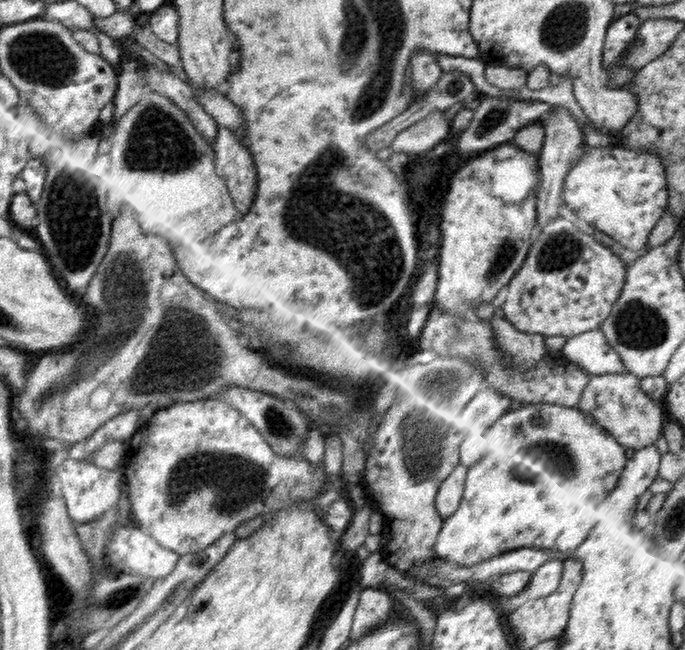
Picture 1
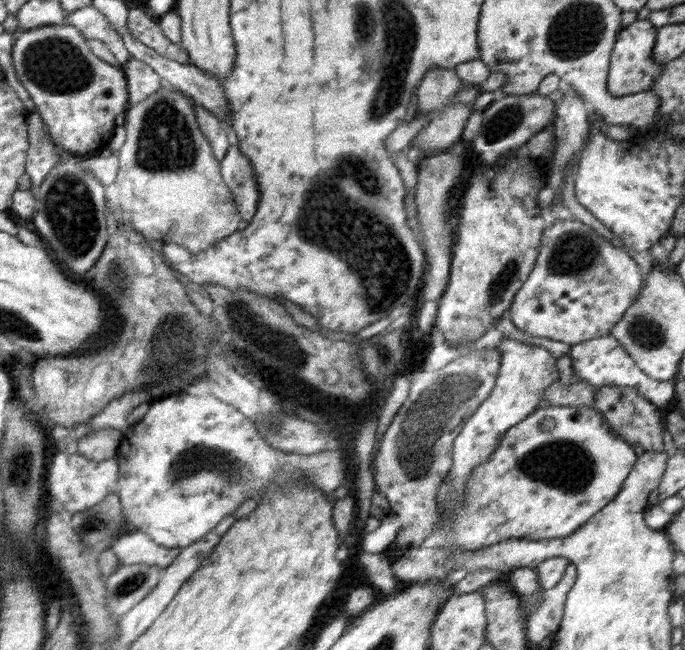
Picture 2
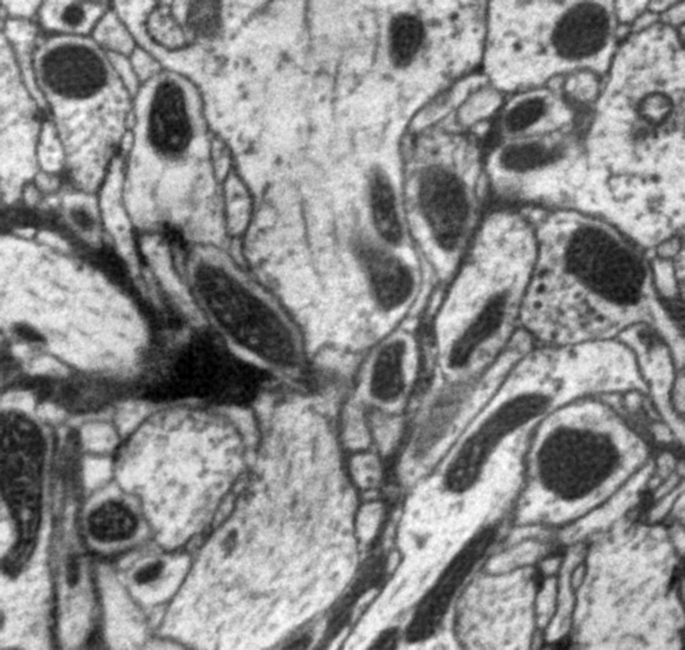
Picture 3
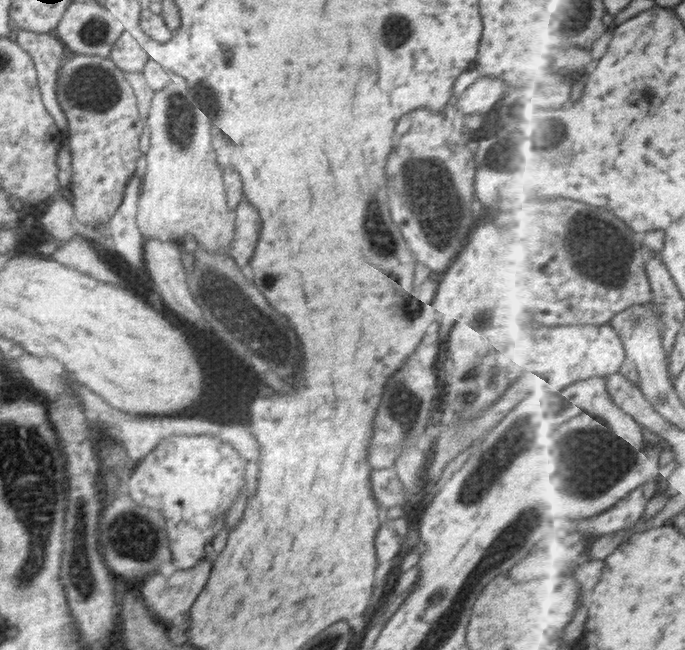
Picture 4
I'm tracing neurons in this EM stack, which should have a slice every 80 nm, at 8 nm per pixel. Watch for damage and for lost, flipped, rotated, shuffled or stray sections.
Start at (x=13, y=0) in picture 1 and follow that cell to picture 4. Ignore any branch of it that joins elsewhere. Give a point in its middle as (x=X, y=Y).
(x=87, y=28)

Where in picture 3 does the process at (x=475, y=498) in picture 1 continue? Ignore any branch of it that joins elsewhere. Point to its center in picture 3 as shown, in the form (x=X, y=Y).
(x=581, y=455)

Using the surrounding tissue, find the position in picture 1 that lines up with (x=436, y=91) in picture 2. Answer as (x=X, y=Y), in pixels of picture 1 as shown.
(x=430, y=86)

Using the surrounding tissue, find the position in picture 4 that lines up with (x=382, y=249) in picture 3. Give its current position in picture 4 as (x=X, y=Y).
(x=370, y=245)

